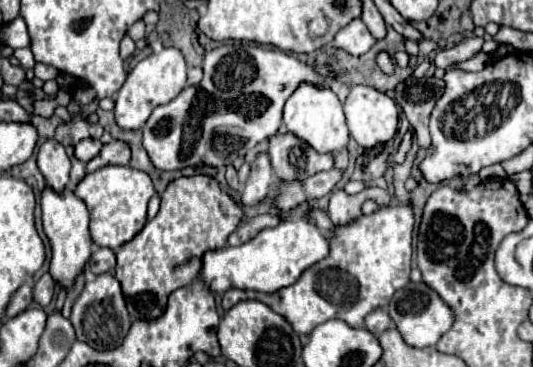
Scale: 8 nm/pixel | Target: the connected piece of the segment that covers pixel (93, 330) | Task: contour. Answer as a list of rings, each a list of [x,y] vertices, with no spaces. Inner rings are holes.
[[[102,273],[94,281],[88,281],[72,307],[70,323],[76,329],[78,341],[84,341],[98,351],[118,347],[130,329],[130,317],[128,317],[126,301],[116,277],[112,277],[110,273]]]

